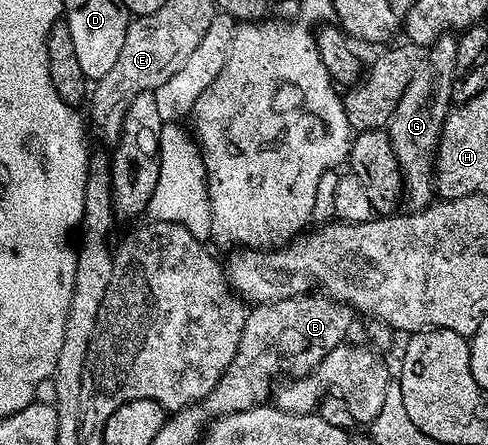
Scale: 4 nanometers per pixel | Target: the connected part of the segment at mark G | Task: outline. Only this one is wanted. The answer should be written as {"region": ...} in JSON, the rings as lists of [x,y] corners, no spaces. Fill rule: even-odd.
{"region":[[[447,33],[441,35],[441,37],[436,40],[435,43],[429,48],[428,54],[426,56],[425,63],[422,64],[422,67],[416,74],[410,84],[408,85],[408,89],[404,91],[404,97],[400,97],[400,101],[396,105],[396,109],[393,113],[390,114],[390,122],[388,124],[388,134],[390,137],[390,144],[392,145],[392,149],[396,153],[396,161],[400,165],[400,169],[402,170],[402,185],[404,188],[404,199],[405,202],[410,202],[409,205],[414,209],[421,209],[424,207],[429,207],[432,200],[436,195],[436,188],[434,185],[434,172],[436,170],[436,160],[438,158],[438,142],[442,139],[442,126],[444,125],[444,121],[446,120],[446,114],[452,110],[452,81],[456,78],[456,49],[458,48],[458,40],[455,38],[453,34]]]}

